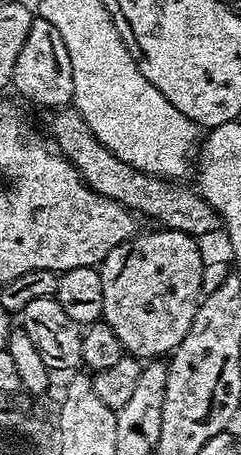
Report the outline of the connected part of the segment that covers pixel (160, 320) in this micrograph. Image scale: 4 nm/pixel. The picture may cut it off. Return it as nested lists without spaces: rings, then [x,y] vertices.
[[[155,231],[159,232],[147,232],[144,236],[136,234],[121,242],[121,246],[113,246],[99,268],[102,319],[111,327],[113,334],[117,334],[124,353],[136,358],[163,358],[174,352],[189,332],[200,303],[201,274],[205,265],[205,257],[199,253],[200,241],[181,232]]]

